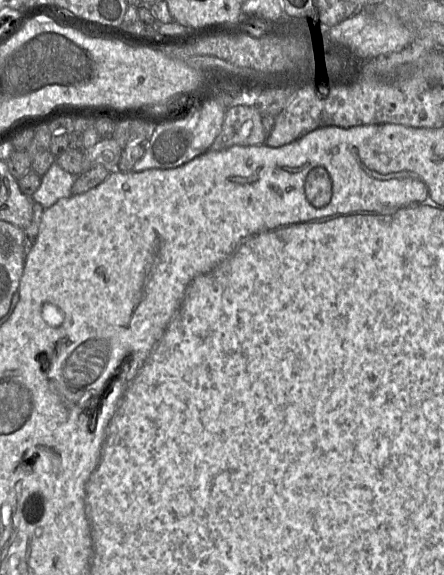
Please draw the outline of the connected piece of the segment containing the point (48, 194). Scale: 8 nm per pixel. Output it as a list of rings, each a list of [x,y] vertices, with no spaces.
[[[55,161],[41,177],[39,188],[32,195],[33,203],[39,203],[44,209],[51,207],[59,199],[72,195],[72,186],[76,177],[65,171]]]

